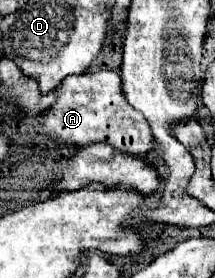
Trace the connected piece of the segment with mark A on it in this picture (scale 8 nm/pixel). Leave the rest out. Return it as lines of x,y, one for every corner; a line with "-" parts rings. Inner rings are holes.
114,71
84,73
64,79
56,87
56,103
42,113
38,133
50,135
58,143
70,145
104,141
128,155
146,153
154,145
148,123
136,109
128,107
128,103
120,99
120,77

